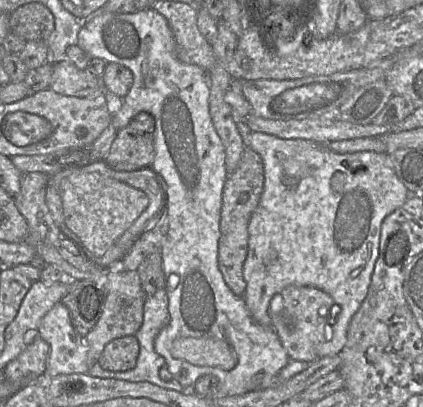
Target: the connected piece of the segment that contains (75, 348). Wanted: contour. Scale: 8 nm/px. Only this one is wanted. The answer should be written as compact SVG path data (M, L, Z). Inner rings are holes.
M56 303L40 320L38 332L50 346L44 378L51 379L60 374L88 373L85 337L75 331L65 305Z

